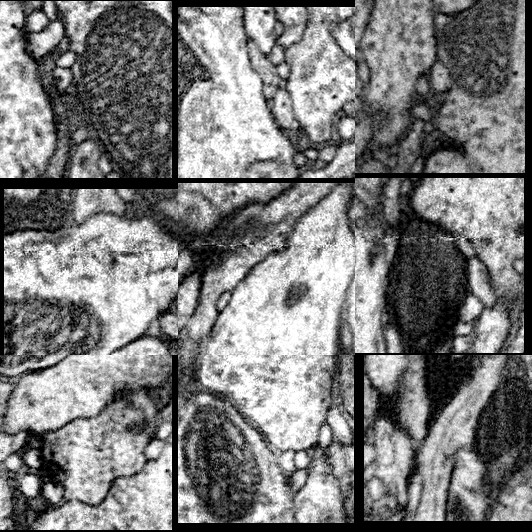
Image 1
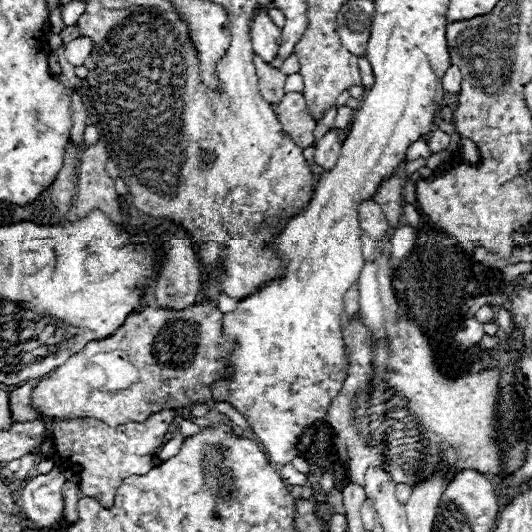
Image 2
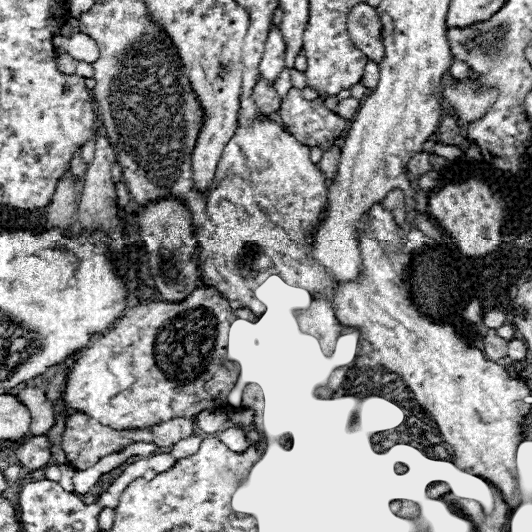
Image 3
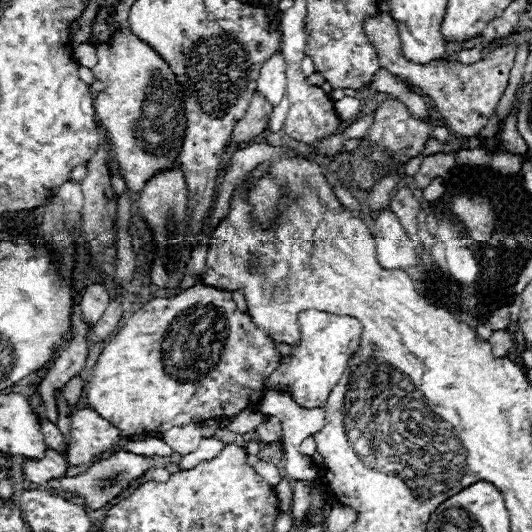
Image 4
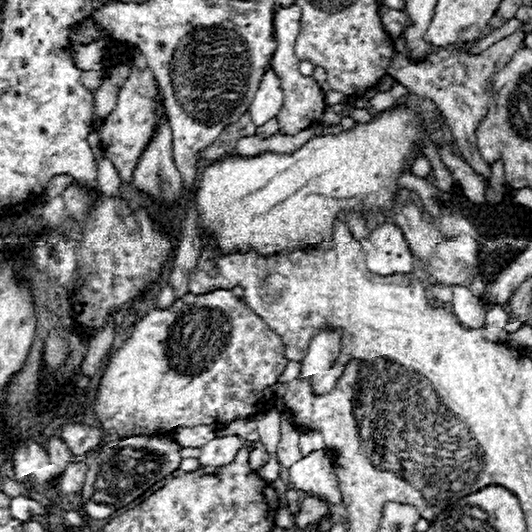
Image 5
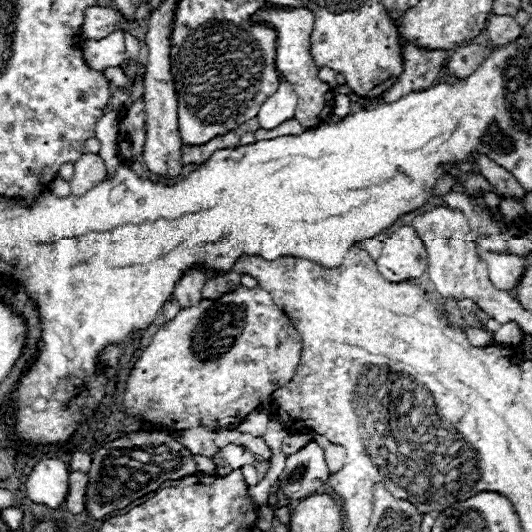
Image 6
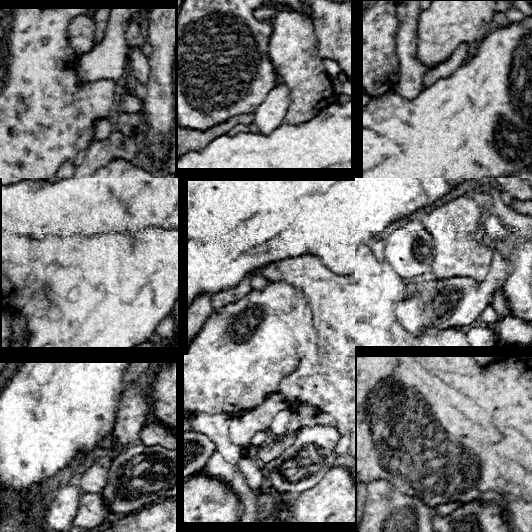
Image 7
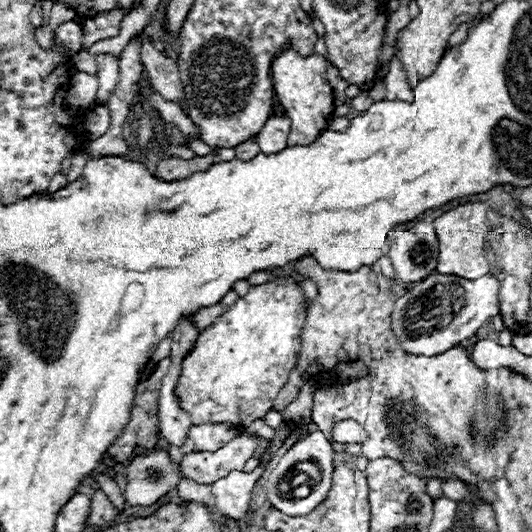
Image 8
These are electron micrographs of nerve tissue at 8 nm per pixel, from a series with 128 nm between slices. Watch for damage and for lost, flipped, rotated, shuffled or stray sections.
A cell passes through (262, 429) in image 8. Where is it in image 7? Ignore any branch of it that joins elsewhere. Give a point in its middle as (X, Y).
(279, 426)

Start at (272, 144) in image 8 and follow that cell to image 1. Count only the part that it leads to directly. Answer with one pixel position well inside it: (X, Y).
(258, 16)

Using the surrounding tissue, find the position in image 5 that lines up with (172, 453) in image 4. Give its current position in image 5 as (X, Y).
(180, 451)

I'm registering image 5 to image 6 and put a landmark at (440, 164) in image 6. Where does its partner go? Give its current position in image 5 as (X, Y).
(432, 166)

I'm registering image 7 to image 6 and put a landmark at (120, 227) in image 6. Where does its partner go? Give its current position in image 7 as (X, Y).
(122, 219)

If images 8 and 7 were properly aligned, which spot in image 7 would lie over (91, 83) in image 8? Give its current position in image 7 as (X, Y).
(89, 84)

